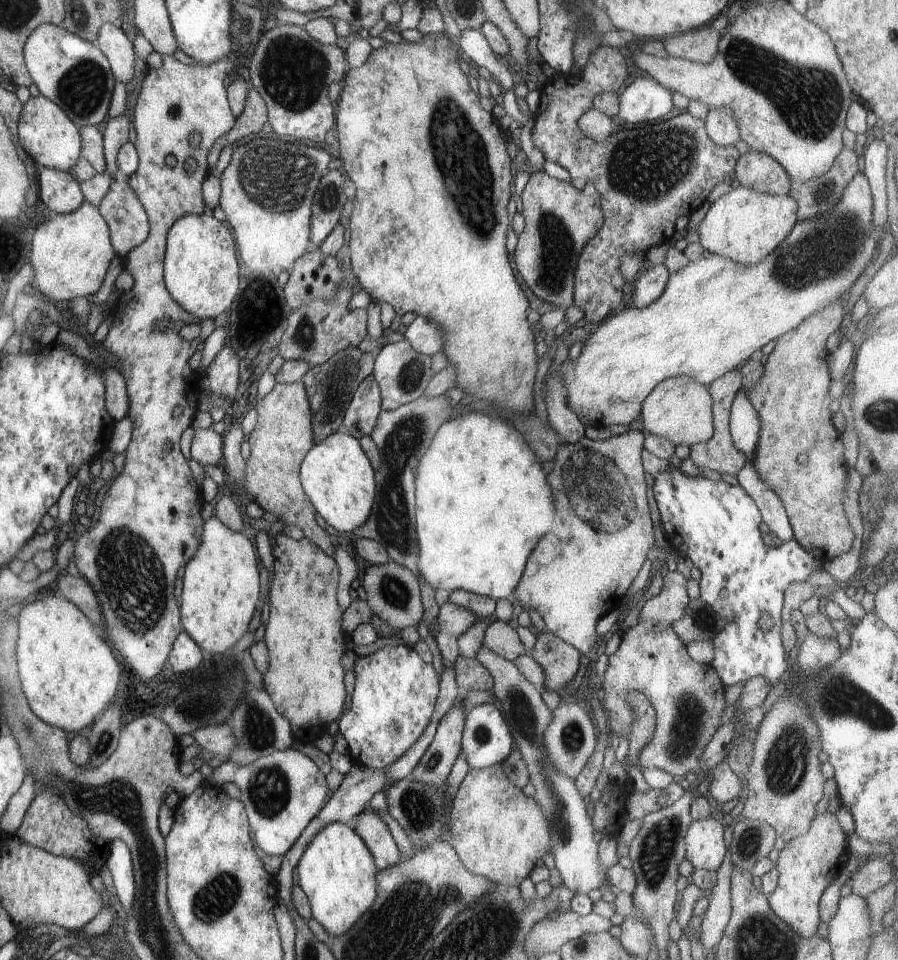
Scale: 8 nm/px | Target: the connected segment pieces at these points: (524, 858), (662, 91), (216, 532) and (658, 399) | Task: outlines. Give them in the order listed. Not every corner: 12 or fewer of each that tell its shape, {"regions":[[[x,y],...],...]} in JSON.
{"regions":[[[469,769],[446,839],[471,874],[518,887],[550,852],[538,802]],[[635,78],[619,94],[616,116],[653,122],[671,110],[672,92]],[[213,514],[184,564],[180,626],[224,654],[259,594],[253,544]],[[685,375],[645,397],[645,433],[674,446],[712,434],[708,386]]]}

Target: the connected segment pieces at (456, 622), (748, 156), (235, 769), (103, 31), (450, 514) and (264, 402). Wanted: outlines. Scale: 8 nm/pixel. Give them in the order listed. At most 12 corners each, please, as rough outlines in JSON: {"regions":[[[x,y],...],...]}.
{"regions":[[[447,600],[438,608],[434,641],[442,665],[458,657],[457,637],[478,620]],[[751,150],[737,157],[732,178],[770,195],[787,195],[787,171]],[[300,746],[203,780],[239,788],[255,844],[282,857],[327,796]],[[105,23],[95,45],[107,58],[115,82],[134,73],[134,42]],[[445,421],[414,475],[418,576],[509,598],[551,526],[522,433]],[[302,382],[256,401],[245,496],[333,558],[300,462],[314,445]]]}

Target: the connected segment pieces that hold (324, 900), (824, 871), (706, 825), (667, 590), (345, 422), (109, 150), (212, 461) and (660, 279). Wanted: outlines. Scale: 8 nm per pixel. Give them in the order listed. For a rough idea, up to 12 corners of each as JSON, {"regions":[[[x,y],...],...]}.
{"regions":[[[327,823],[297,884],[329,938],[371,906],[379,870],[357,833]],[[835,814],[815,815],[774,862],[771,910],[803,938],[846,864]],[[710,814],[689,823],[685,858],[716,871],[727,856],[723,825]],[[663,570],[661,590],[638,620],[665,624],[684,615],[686,579]],[[369,374],[357,385],[341,429],[357,440],[381,412],[379,385]],[[128,110],[103,128],[106,172],[119,178],[116,154],[127,142]],[[211,426],[195,429],[190,458],[201,466],[216,466],[222,434]],[[653,265],[633,282],[636,309],[655,302],[668,281],[664,265]]]}

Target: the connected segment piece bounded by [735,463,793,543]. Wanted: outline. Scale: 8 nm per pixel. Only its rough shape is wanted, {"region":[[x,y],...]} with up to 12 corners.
{"region":[[744,464],[735,475],[777,543],[793,537],[781,499]]}

